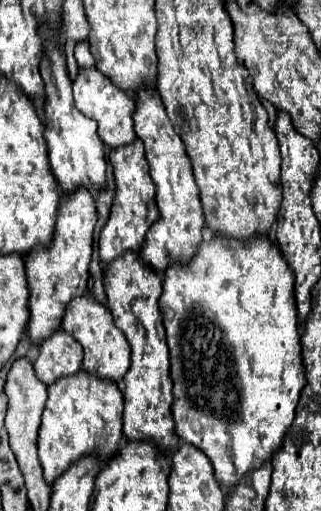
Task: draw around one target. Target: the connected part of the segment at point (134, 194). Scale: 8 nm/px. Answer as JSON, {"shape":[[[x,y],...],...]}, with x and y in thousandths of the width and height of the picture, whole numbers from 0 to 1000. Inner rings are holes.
{"shape":[[[436,272],[374,284],[343,295],[343,319],[355,327],[355,350],[361,350],[361,378],[343,405],[343,425],[330,440],[312,452],[312,507],[324,515],[343,515],[355,503],[380,499],[386,491],[430,491],[461,444],[492,429],[492,405],[480,397],[480,358],[461,339],[461,315],[449,307],[449,288]]]}

